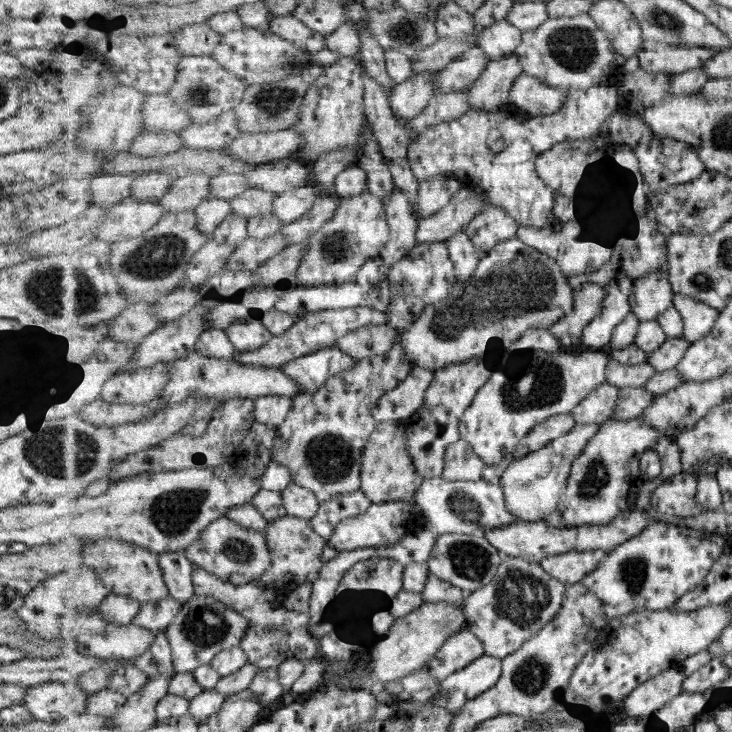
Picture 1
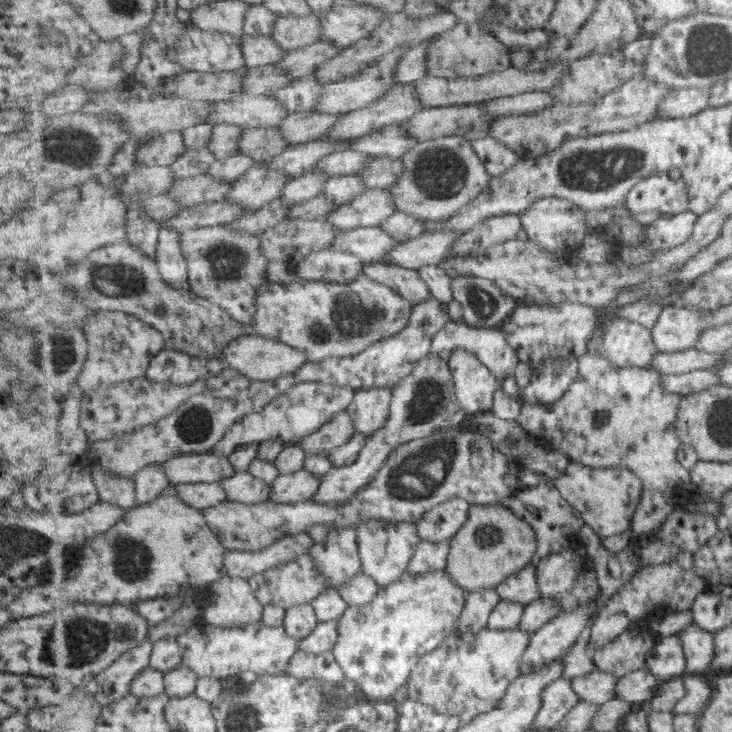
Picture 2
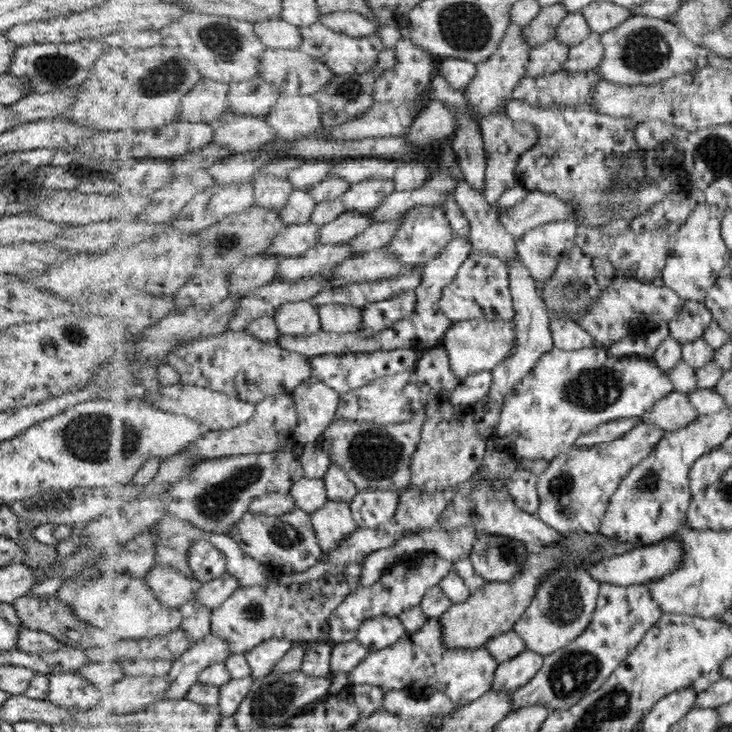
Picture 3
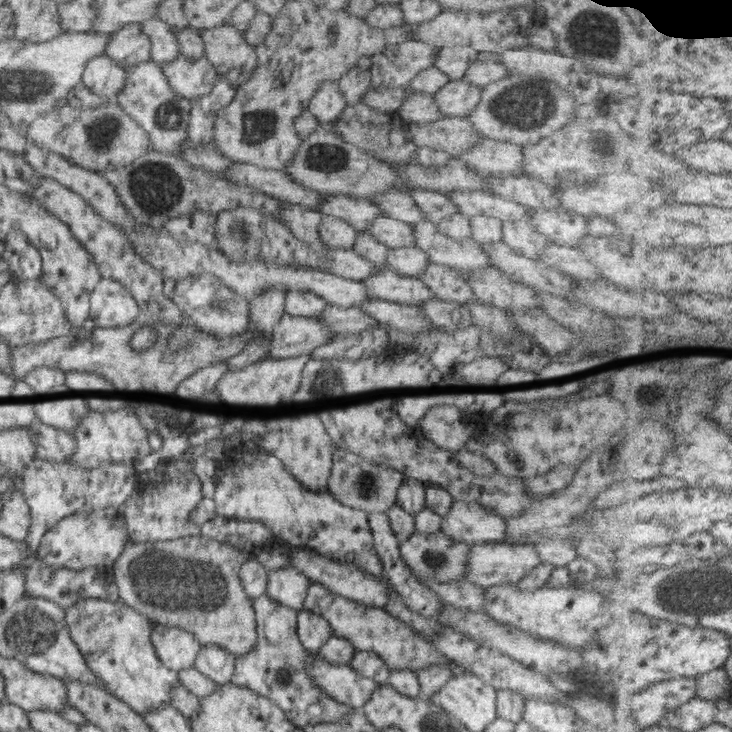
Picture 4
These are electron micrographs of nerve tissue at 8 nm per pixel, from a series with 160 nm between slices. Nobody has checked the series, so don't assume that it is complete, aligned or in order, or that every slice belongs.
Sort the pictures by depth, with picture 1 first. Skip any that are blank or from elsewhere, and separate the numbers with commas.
1, 3, 4, 2

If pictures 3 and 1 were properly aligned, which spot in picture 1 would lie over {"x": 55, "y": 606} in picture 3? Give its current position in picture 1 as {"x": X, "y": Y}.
{"x": 15, "y": 624}

